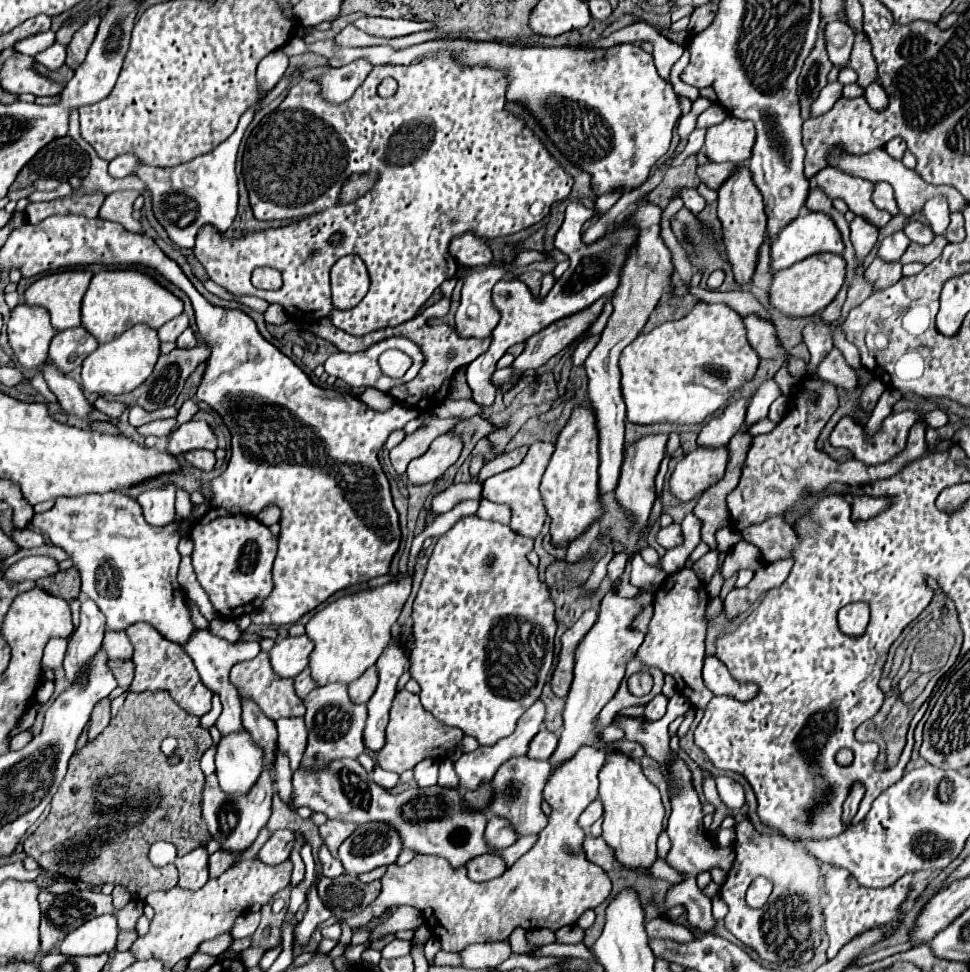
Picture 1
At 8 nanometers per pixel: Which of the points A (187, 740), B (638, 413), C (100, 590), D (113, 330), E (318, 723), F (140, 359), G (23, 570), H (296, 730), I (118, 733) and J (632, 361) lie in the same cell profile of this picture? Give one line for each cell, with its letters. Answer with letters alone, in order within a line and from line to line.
A I
B J
C
D
E
F
G
H

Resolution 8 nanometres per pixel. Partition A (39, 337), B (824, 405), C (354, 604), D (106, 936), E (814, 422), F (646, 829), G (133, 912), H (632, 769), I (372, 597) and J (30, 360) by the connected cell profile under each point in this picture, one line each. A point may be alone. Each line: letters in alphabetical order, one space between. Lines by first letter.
A J
B E
C I
D
F H
G

